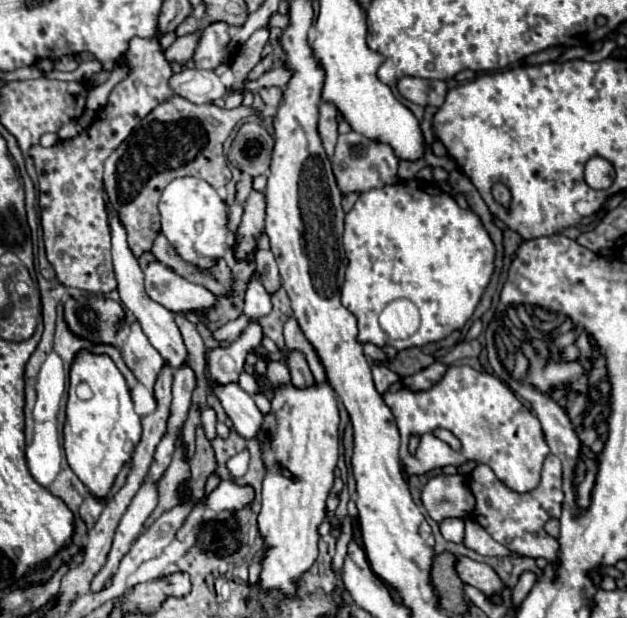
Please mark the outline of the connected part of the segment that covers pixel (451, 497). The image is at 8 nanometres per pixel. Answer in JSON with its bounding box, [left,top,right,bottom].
[421,475,475,521]

